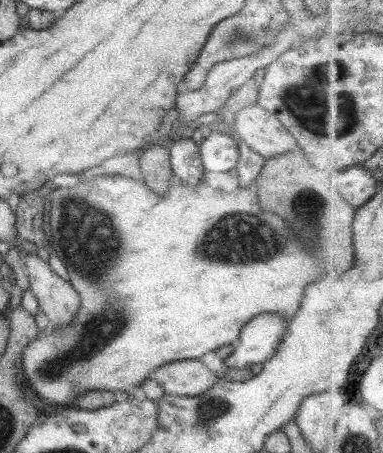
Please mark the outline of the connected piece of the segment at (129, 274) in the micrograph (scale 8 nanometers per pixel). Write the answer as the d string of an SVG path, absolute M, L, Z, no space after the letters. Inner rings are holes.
M236 164L235 168L227 172L205 172L203 170L203 181L197 187L185 187L180 182L173 180L167 193L163 197L151 193L145 187L143 181L135 181L125 176L97 176L91 182L81 182L73 188L57 188L51 194L51 244L53 250L63 263L69 276L69 284L79 295L78 309L71 317L71 320L61 326L53 328L49 334L38 336L31 340L20 352L21 374L25 378L27 392L32 395L43 406L45 411L62 407L74 407L80 394L86 390L107 390L109 392L126 392L132 386L141 386L140 380L149 377L158 367L178 360L199 359L203 354L214 351L225 345L236 345L241 328L254 316L272 312L279 313L288 320L297 312L303 288L305 284L317 280L323 276L322 266L313 255L309 258L309 251L303 250L303 244L297 244L295 236L287 230L283 220L273 212L263 211L257 201L256 184L250 187L241 188L238 184Z

